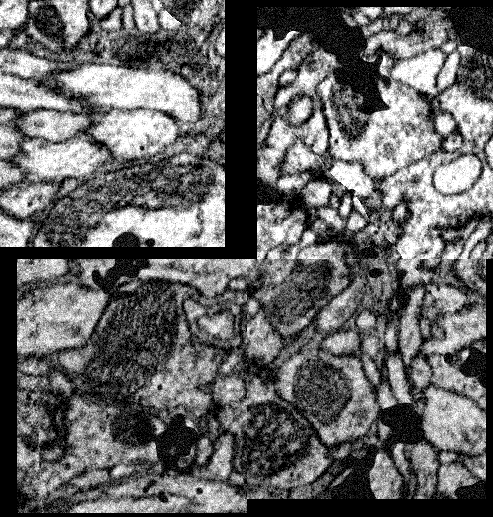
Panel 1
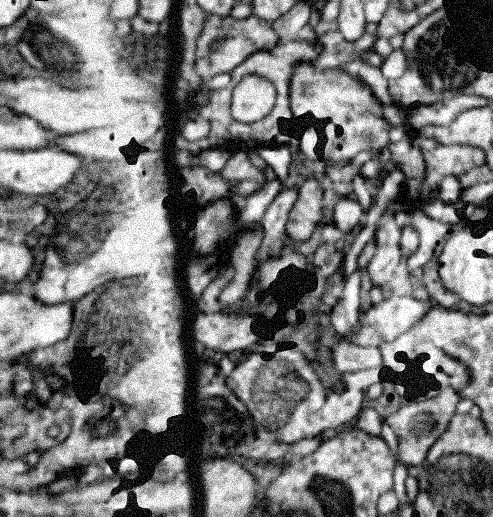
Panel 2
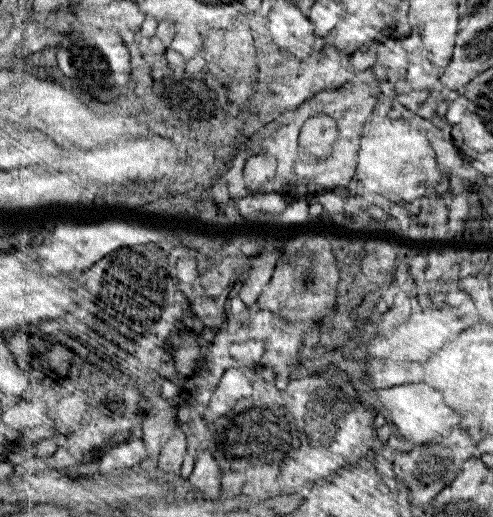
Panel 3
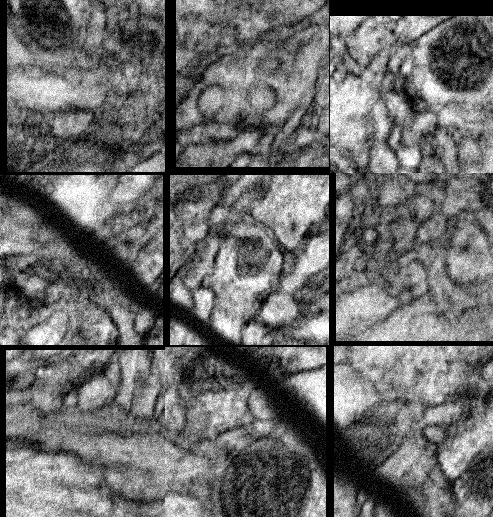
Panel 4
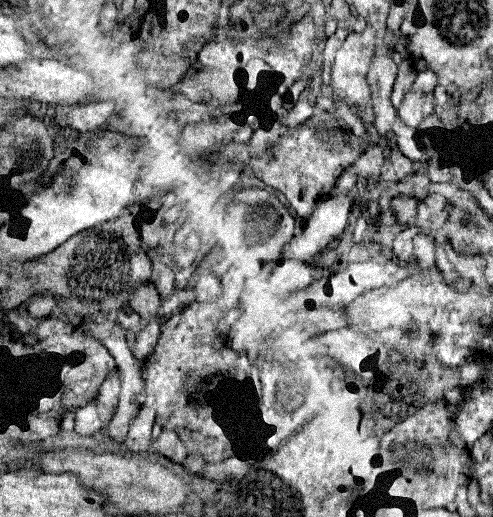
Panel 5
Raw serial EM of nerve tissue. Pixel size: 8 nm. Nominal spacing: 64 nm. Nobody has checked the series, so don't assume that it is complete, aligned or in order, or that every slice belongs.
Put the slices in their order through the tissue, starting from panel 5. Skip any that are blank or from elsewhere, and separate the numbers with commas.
5, 4, 3, 2, 1

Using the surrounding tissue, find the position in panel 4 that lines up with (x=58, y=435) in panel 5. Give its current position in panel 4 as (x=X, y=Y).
(x=60, y=411)

